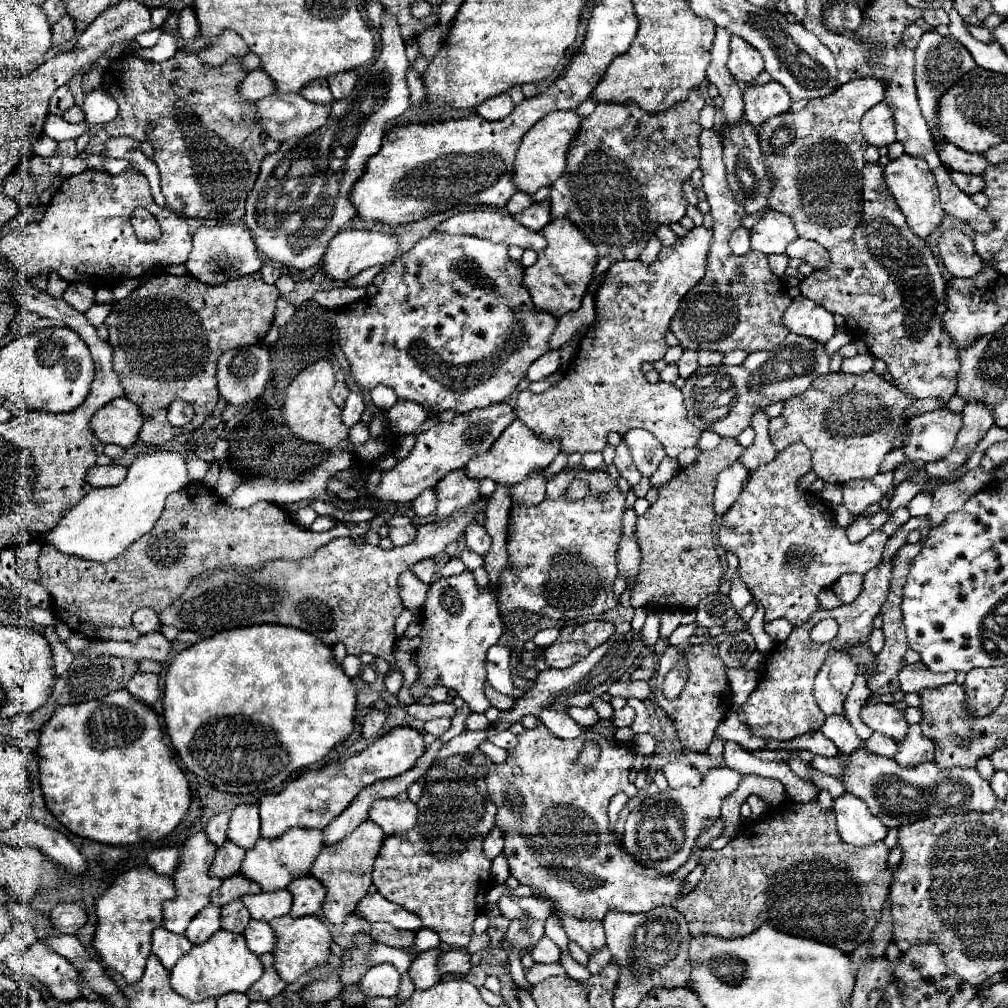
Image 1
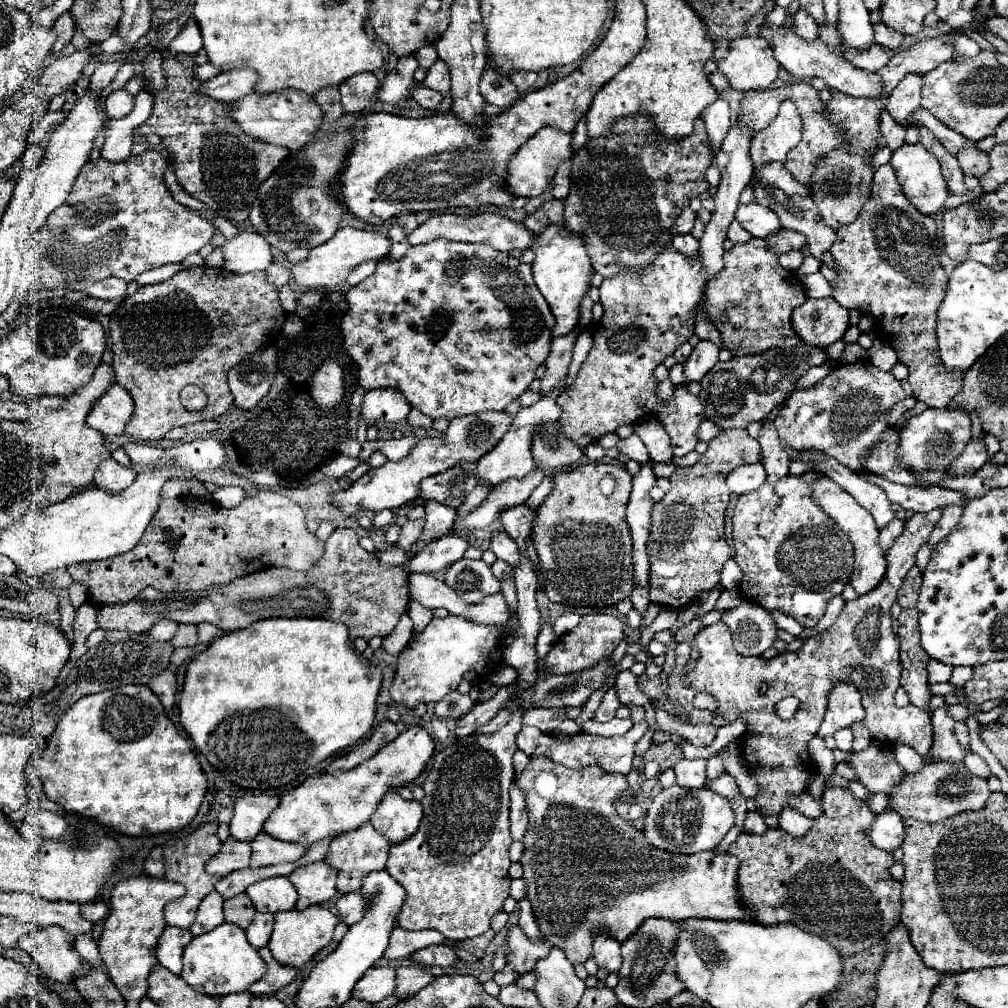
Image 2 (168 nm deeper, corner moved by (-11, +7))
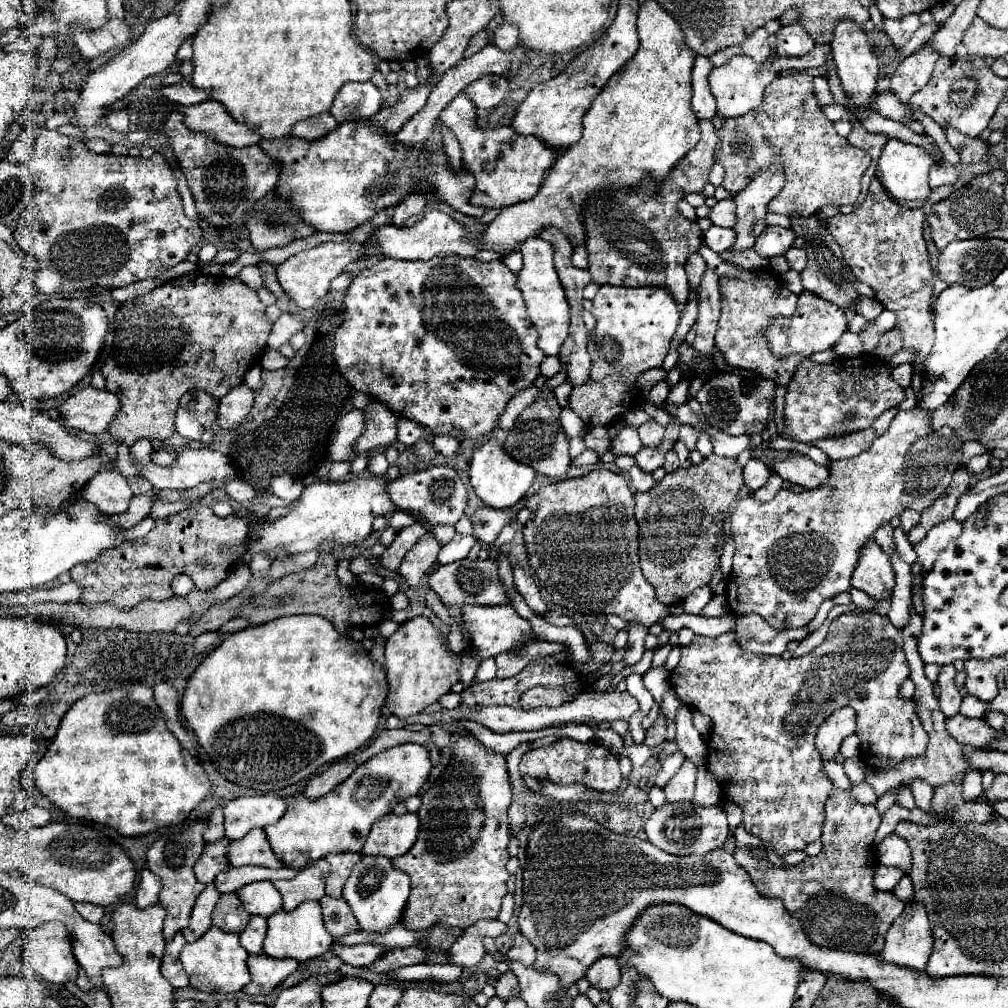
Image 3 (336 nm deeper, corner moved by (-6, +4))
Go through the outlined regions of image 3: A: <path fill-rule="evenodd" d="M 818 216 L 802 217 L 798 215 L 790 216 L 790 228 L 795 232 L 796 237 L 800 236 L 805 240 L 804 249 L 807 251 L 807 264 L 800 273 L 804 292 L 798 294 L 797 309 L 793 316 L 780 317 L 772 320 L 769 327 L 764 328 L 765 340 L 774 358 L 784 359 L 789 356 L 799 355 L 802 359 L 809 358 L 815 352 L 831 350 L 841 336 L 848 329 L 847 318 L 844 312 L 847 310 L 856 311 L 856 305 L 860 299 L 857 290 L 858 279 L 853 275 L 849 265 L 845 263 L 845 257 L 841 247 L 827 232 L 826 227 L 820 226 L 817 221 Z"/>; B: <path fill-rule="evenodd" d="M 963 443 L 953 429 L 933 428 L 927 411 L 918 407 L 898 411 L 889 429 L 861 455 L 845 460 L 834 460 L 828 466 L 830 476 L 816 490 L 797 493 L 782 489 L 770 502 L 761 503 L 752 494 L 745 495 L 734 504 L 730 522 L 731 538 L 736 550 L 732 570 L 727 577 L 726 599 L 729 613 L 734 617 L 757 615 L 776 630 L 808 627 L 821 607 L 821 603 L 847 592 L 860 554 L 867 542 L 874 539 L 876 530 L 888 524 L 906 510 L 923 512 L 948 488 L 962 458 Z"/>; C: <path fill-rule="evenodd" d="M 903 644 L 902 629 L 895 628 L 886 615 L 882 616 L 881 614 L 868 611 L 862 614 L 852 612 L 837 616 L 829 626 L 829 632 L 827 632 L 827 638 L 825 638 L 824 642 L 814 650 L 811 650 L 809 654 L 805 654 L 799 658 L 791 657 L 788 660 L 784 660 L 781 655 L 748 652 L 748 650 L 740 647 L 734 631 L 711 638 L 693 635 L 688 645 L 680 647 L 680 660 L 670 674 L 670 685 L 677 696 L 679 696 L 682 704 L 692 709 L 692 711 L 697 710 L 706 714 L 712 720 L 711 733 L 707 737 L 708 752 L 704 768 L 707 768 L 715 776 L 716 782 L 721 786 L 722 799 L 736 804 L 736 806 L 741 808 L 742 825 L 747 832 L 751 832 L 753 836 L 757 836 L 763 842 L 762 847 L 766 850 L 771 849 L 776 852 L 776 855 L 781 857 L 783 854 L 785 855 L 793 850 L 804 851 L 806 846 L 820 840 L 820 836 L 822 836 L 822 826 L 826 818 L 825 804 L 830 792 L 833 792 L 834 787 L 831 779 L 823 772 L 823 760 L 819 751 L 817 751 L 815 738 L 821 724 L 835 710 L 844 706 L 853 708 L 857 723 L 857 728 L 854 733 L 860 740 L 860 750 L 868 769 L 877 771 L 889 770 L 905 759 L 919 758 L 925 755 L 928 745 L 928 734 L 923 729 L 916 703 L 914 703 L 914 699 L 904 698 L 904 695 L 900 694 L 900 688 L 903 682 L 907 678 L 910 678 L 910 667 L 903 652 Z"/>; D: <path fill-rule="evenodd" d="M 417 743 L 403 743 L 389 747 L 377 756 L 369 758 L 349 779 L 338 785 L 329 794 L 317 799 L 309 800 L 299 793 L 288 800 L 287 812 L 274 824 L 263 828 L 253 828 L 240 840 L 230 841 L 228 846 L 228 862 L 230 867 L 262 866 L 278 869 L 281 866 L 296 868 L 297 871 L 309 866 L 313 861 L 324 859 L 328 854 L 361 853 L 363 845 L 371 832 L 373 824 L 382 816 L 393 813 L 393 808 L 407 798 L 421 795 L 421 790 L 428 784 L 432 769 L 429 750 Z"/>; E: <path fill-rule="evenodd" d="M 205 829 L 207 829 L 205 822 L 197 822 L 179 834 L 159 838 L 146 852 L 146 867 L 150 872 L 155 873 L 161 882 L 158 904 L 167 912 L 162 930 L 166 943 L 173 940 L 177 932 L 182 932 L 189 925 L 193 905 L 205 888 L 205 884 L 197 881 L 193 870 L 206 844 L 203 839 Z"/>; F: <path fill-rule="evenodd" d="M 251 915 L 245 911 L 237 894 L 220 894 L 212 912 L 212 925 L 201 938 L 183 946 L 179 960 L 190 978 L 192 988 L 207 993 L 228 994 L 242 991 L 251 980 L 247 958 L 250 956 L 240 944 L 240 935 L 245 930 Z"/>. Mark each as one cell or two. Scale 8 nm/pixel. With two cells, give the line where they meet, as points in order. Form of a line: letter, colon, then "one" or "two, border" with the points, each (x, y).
A: two, border (804, 290), (808, 289), (820, 295), (828, 301), (835, 303), (844, 311)
B: one
C: one
D: two, border (264, 829), (271, 851), (284, 864)
E: one
F: two, border (212, 925), (226, 931), (239, 935)

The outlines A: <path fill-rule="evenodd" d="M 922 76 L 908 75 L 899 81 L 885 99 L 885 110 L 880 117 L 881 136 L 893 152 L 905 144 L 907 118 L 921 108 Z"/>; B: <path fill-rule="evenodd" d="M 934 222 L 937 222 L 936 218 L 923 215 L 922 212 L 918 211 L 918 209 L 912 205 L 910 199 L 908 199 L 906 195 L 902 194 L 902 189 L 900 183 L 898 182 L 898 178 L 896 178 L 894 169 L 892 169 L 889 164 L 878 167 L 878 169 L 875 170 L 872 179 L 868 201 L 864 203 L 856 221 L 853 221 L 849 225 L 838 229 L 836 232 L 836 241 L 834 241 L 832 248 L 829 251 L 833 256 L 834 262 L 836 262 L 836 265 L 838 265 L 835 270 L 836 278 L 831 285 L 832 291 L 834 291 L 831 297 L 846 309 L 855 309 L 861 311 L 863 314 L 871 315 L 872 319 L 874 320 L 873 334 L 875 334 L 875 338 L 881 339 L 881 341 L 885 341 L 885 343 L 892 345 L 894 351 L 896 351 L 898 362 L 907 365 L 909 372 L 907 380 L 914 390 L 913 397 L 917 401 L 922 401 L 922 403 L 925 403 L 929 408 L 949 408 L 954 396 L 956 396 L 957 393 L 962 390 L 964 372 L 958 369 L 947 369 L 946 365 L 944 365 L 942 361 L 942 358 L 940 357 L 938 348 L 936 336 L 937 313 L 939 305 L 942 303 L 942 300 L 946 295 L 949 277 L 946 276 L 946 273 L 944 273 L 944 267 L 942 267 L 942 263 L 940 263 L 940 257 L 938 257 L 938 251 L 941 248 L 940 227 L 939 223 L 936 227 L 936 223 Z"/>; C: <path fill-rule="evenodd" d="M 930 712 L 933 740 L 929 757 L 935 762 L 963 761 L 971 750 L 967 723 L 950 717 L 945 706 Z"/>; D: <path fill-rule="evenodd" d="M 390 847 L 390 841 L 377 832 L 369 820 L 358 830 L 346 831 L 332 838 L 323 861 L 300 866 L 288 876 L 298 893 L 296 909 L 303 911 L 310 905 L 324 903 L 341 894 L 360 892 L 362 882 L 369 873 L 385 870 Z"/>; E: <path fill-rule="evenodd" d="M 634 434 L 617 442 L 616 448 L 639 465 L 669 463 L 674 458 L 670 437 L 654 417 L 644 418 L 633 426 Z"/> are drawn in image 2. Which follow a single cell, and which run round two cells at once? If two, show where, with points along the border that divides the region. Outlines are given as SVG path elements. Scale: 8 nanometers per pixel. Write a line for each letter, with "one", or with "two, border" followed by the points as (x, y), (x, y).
A: two, border (885, 109), (896, 122), (905, 126)
B: one
C: one
D: two, border (322, 862), (325, 862), (335, 870), (335, 888), (339, 894)
E: two, border (634, 434), (643, 442), (651, 461)

